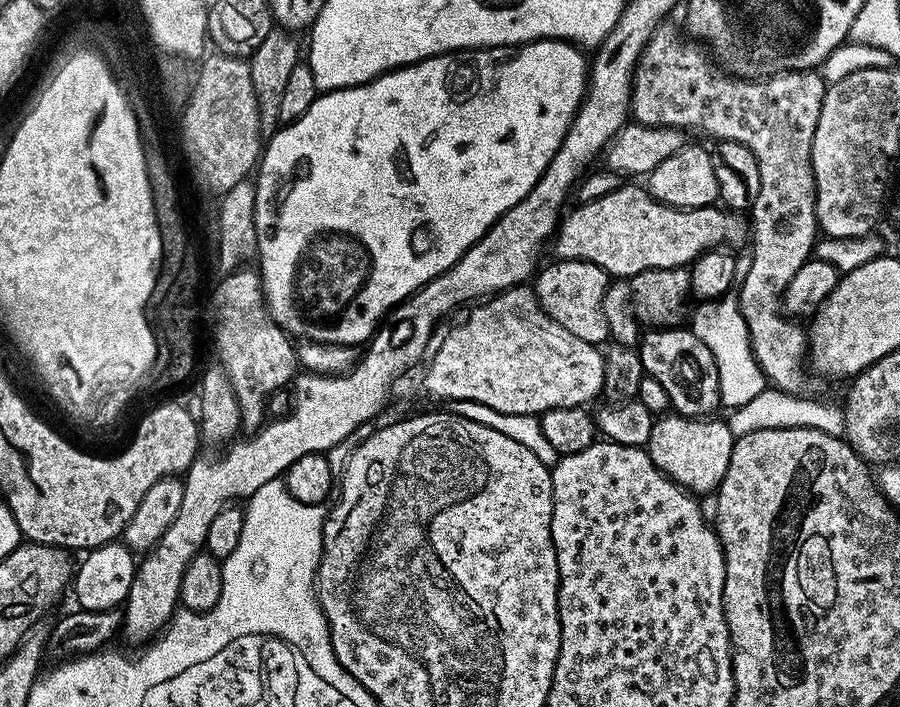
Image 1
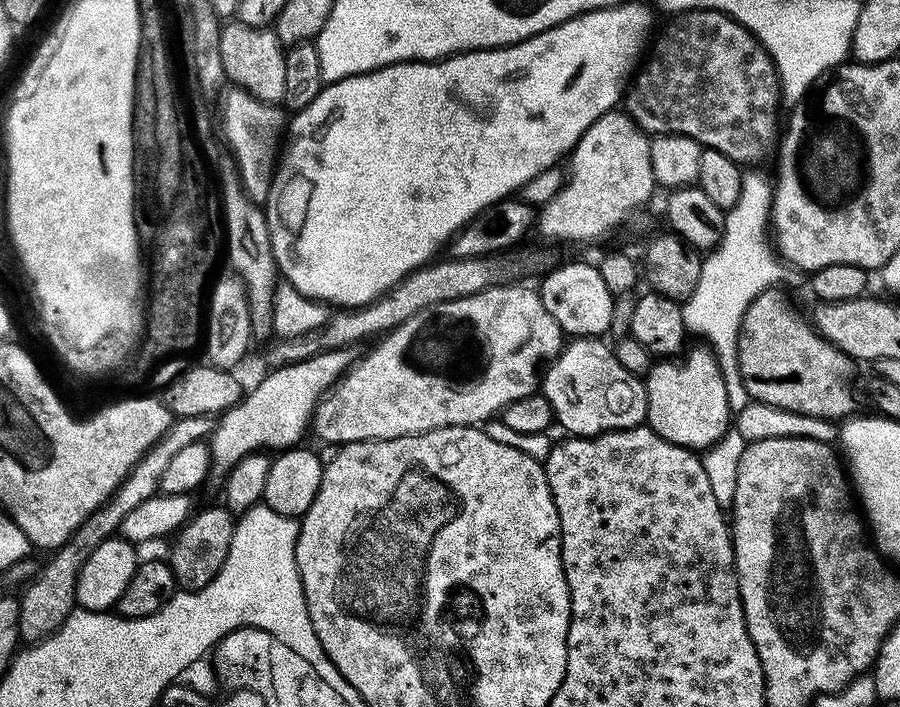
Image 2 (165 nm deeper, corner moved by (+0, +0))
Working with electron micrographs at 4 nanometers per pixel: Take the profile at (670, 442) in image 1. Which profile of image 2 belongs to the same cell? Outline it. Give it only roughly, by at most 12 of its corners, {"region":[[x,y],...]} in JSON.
{"region":[[711,347],[653,363],[647,427],[707,450],[730,429]]}

